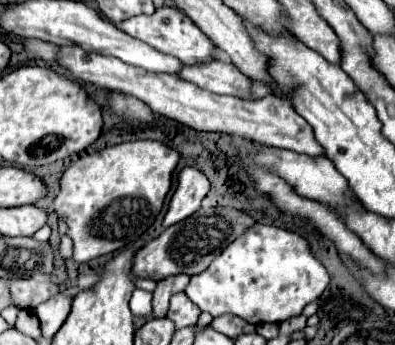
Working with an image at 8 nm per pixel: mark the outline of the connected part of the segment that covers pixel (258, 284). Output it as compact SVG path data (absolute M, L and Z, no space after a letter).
M255 223L239 239L235 239L213 263L201 273L193 275L185 287L185 295L213 317L231 313L247 323L281 323L289 317L301 315L303 307L315 301L327 287L327 269L311 255L303 237L293 231Z

